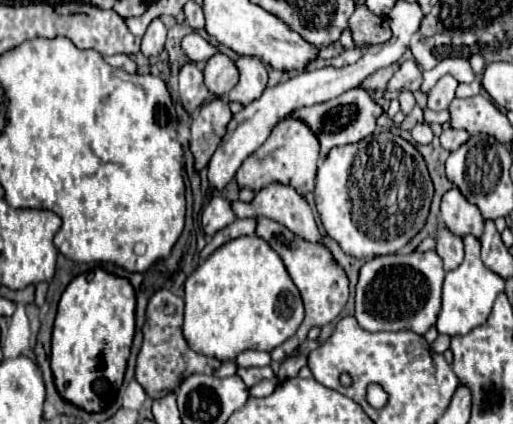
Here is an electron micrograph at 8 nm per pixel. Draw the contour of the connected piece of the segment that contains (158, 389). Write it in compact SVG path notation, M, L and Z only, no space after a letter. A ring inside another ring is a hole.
M167 289L157 291L147 305L147 321L143 327L143 345L137 355L137 371L135 377L141 383L141 387L147 391L151 399L157 399L157 395L165 395L165 391L177 391L181 381L193 373L215 373L215 369L221 367L221 361L215 357L205 357L189 349L187 341L183 339L183 299L173 295ZM173 301L177 313L165 315L165 303Z

